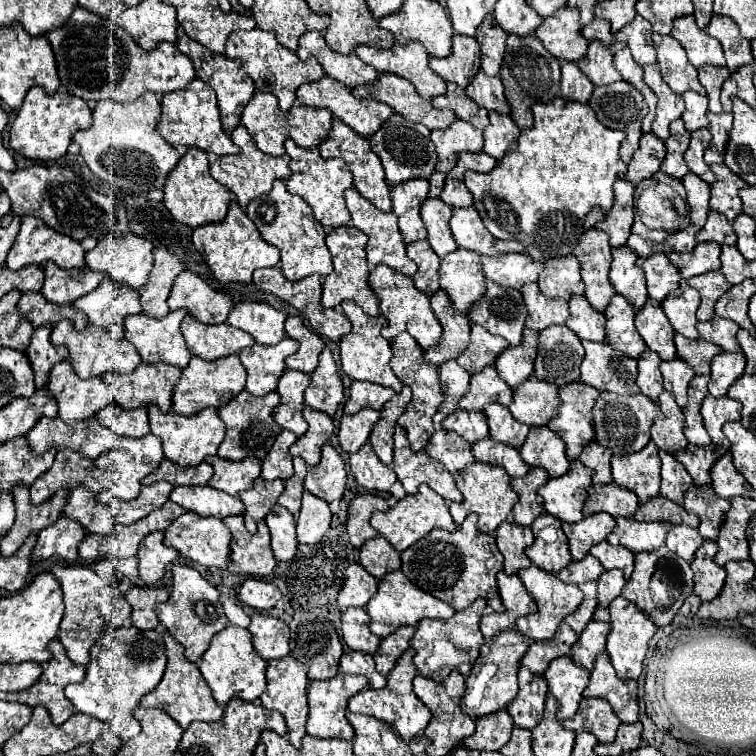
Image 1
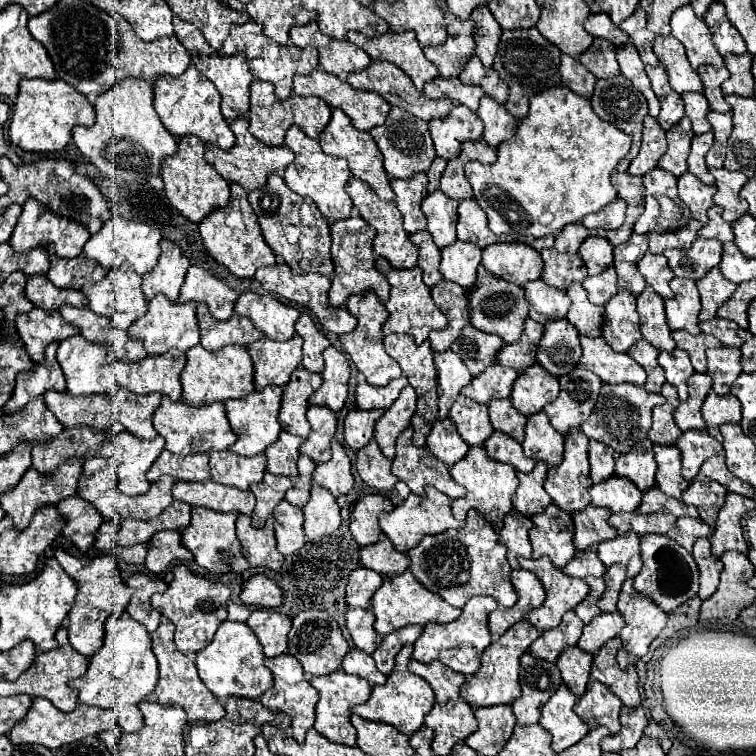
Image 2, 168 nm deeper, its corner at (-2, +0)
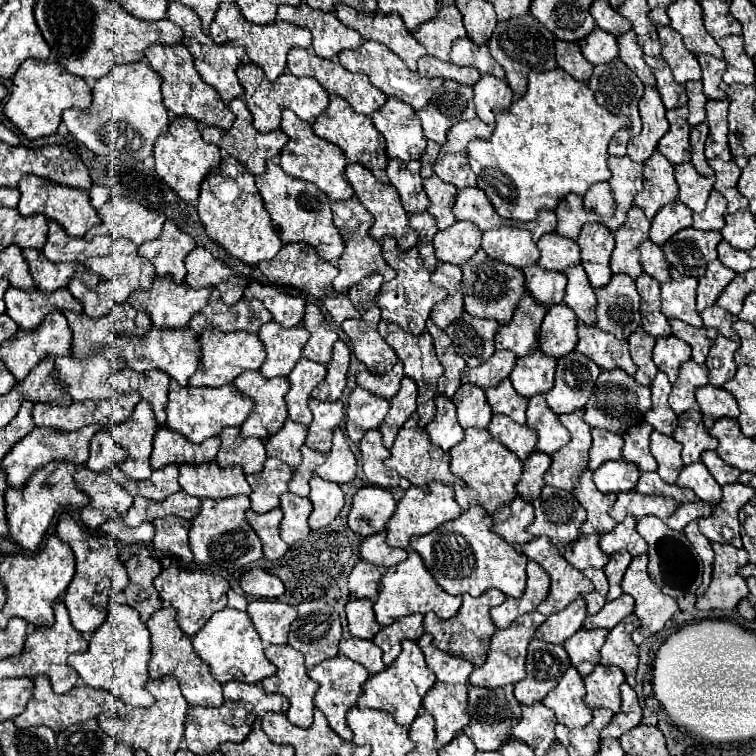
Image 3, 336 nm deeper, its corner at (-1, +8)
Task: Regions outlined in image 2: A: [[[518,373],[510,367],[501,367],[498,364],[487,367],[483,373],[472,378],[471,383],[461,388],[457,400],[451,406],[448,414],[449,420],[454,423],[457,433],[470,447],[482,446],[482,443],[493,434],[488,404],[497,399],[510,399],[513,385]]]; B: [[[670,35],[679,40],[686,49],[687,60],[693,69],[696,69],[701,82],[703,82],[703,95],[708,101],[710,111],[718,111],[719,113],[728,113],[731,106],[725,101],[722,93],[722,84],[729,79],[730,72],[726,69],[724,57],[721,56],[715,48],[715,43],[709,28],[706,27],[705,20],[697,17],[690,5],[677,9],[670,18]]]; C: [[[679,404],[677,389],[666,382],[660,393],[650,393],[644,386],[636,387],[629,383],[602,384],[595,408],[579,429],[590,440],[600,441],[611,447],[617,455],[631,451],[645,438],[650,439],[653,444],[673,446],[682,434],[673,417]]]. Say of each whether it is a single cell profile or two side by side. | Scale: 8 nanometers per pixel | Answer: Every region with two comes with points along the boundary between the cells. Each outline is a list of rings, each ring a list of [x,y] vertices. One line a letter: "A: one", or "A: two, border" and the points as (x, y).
A: two, border (459, 394), (473, 401), (487, 405)
B: two, border (725, 67), (717, 68), (715, 66), (700, 65), (696, 70)
C: two, border (659, 394), (665, 401), (651, 410), (648, 437)

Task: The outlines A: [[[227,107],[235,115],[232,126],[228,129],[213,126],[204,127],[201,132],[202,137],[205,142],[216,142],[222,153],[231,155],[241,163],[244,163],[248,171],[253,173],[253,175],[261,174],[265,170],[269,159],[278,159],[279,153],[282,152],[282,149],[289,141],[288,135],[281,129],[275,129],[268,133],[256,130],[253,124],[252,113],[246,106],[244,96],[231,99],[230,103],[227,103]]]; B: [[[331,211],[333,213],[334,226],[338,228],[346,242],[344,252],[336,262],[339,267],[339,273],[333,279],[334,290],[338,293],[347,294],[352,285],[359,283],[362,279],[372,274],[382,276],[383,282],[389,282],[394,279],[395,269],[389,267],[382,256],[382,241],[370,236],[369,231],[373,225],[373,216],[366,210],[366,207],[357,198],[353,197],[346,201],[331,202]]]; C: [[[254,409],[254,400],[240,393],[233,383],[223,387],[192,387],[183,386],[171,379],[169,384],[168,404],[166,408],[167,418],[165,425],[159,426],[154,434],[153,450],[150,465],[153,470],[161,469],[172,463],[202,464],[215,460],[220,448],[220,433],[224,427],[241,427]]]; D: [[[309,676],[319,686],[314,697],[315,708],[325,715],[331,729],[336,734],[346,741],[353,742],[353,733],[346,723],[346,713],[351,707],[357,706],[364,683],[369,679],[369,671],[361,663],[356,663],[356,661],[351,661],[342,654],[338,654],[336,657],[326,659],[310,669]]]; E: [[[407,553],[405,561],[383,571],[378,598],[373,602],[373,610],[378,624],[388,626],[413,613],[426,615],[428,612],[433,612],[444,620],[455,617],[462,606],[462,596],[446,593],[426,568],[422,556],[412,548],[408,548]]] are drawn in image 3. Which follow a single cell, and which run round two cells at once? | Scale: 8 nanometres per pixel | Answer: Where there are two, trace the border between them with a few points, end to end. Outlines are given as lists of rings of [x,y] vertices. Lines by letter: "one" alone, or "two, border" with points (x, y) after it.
A: one
B: one
C: two, border (164, 425), (177, 430), (186, 438), (196, 443), (209, 436), (218, 436)
D: one
E: one

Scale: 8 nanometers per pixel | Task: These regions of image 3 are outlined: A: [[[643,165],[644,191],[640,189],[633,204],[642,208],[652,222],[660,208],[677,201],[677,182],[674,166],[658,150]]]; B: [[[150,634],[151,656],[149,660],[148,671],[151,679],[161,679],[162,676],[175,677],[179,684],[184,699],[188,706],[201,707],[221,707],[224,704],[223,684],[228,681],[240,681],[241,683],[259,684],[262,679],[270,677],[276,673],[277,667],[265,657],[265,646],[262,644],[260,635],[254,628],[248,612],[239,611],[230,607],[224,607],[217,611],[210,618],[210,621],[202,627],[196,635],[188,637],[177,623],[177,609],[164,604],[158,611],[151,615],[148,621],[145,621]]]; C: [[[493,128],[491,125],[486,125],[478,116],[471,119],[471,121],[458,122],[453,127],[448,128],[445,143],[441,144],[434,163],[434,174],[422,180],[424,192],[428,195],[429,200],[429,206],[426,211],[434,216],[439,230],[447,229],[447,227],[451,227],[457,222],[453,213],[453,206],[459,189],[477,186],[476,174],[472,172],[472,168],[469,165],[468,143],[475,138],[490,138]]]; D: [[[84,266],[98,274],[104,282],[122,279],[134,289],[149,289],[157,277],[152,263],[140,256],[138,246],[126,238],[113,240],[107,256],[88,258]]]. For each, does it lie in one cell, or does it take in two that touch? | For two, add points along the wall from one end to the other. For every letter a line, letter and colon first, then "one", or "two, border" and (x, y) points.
A: one
B: two, border (191, 638), (190, 642), (193, 650), (208, 666), (211, 674), (222, 684)
C: two, border (434, 174), (445, 182), (453, 184), (458, 189)
D: one

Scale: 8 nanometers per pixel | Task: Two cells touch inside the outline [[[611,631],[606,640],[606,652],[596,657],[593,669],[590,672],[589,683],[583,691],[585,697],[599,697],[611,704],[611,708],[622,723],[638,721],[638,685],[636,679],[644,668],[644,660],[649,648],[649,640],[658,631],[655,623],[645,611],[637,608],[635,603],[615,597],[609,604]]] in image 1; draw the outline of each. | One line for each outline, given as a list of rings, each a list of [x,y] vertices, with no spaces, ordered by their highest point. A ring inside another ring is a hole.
[[[623,596],[615,597],[609,604],[611,631],[606,640],[606,653],[612,659],[612,667],[615,668],[617,677],[624,682],[636,680],[640,677],[644,668],[644,660],[649,648],[649,640],[658,631],[655,623],[645,611],[637,608],[635,603],[624,599]]]
[[[606,652],[596,657],[583,696],[599,697],[608,701],[622,723],[635,723],[639,719],[637,682],[619,679],[612,667],[612,659]]]

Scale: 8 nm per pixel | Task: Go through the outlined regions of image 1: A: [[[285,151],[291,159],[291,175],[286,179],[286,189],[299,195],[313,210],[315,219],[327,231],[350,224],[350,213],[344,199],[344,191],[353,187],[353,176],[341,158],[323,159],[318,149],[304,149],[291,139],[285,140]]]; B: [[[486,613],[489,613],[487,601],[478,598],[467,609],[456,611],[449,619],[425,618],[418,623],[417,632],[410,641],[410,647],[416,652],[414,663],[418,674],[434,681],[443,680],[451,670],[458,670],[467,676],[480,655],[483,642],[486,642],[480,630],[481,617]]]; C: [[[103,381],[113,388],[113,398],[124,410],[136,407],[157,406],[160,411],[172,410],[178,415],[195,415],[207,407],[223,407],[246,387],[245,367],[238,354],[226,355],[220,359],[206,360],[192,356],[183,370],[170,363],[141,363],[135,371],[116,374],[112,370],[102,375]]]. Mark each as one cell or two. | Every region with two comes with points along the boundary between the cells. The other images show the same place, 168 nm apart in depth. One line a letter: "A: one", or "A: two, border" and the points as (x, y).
A: one
B: one
C: two, border (182, 370), (172, 388), (172, 409)

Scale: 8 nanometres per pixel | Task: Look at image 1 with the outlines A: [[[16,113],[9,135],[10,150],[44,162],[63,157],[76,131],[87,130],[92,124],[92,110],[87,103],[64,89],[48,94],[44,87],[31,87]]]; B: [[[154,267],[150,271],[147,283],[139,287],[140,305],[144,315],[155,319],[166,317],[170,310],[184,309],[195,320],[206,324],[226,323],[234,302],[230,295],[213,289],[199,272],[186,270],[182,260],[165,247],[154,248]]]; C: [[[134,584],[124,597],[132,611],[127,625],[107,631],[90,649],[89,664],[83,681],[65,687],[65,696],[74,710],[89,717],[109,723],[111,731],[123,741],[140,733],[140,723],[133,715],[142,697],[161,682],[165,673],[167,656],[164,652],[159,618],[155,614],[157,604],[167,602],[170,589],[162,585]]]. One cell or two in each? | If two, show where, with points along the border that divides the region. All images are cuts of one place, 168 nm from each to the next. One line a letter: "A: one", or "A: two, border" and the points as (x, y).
A: one
B: two, border (185, 270), (174, 279), (170, 288), (166, 300), (167, 306), (170, 309)
C: two, border (127, 624), (135, 626), (140, 630), (158, 629)

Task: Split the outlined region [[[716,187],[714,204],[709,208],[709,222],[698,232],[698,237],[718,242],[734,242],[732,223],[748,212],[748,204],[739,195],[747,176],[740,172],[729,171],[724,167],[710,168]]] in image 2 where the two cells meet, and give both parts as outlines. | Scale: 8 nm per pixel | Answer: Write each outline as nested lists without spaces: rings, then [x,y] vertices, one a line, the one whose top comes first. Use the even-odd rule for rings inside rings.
[[[725,166],[710,168],[710,173],[714,177],[716,187],[715,195],[713,195],[714,205],[722,207],[723,219],[732,224],[748,212],[747,202],[739,195],[748,178],[740,172],[725,169]]]
[[[713,204],[708,212],[709,222],[699,230],[698,237],[713,239],[722,244],[734,242],[732,224],[727,223],[727,221],[723,219],[722,213],[722,207]]]

